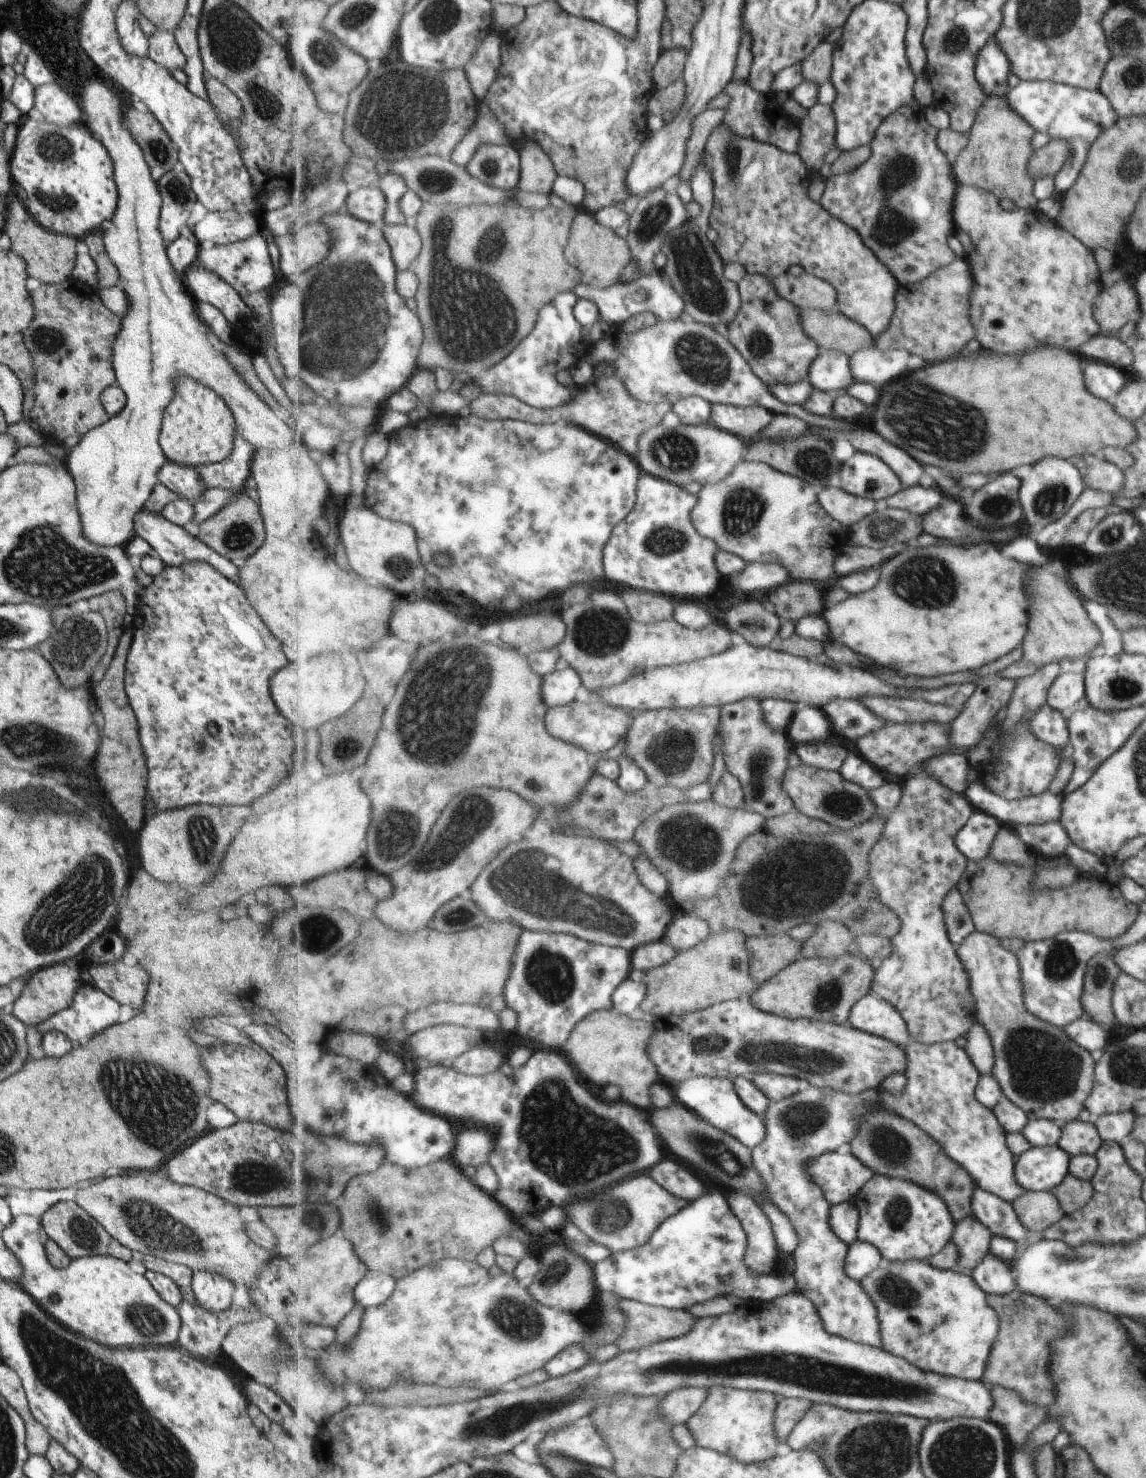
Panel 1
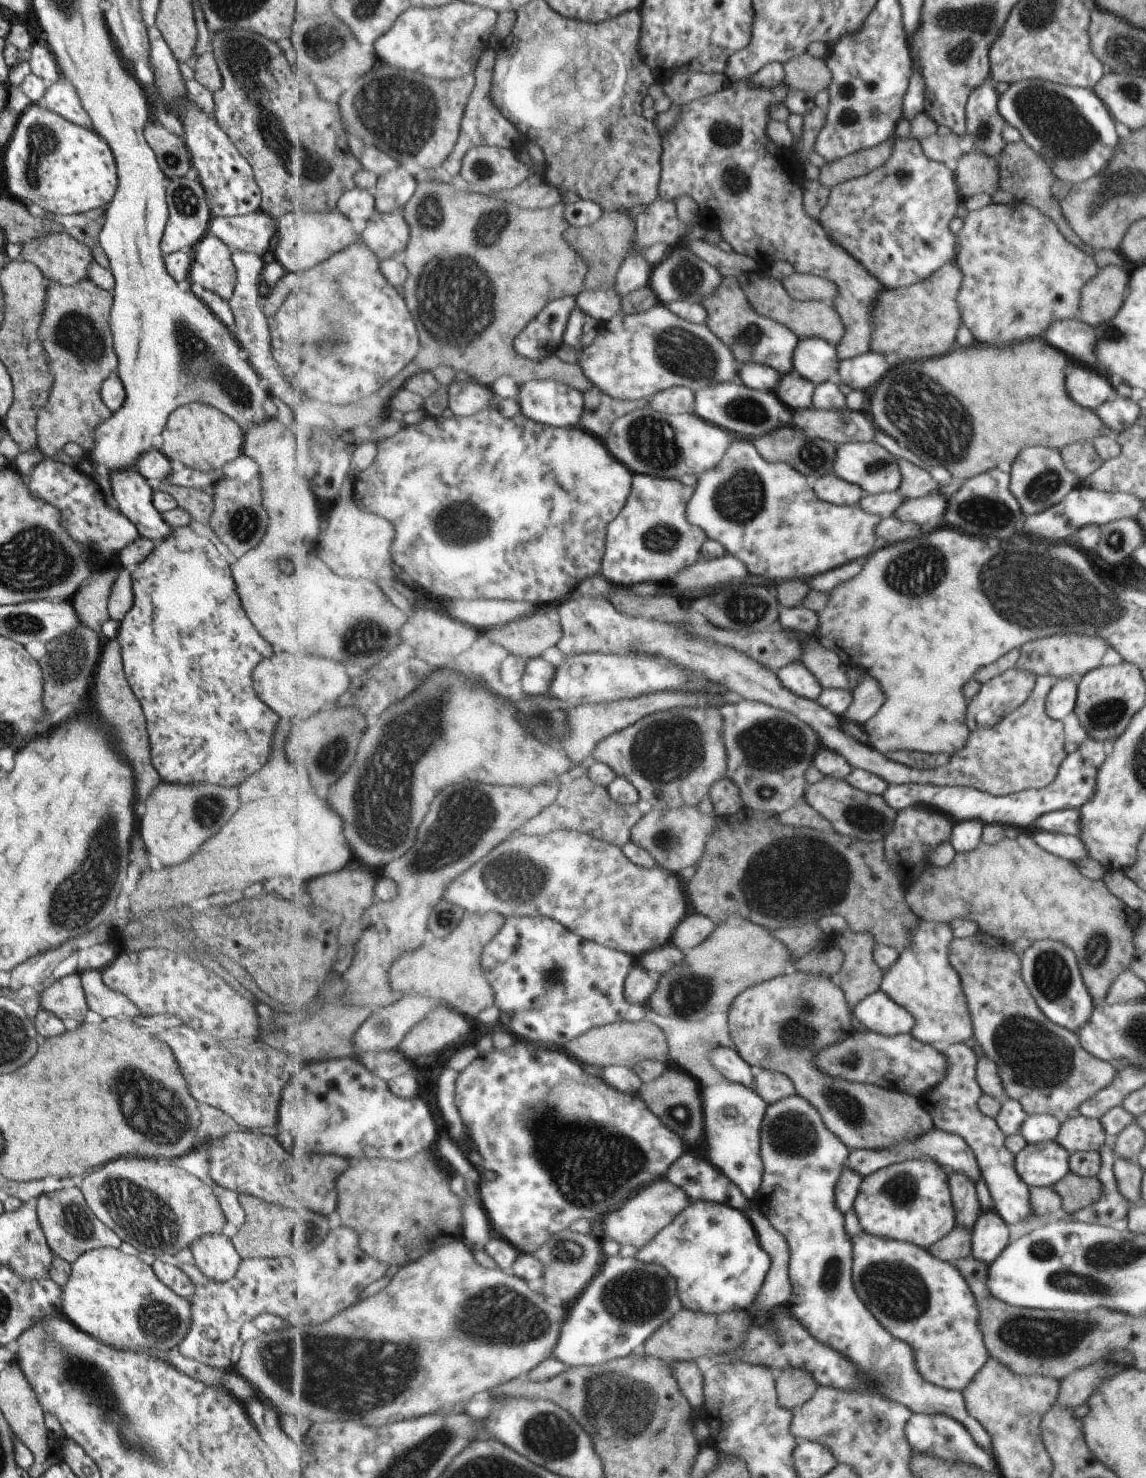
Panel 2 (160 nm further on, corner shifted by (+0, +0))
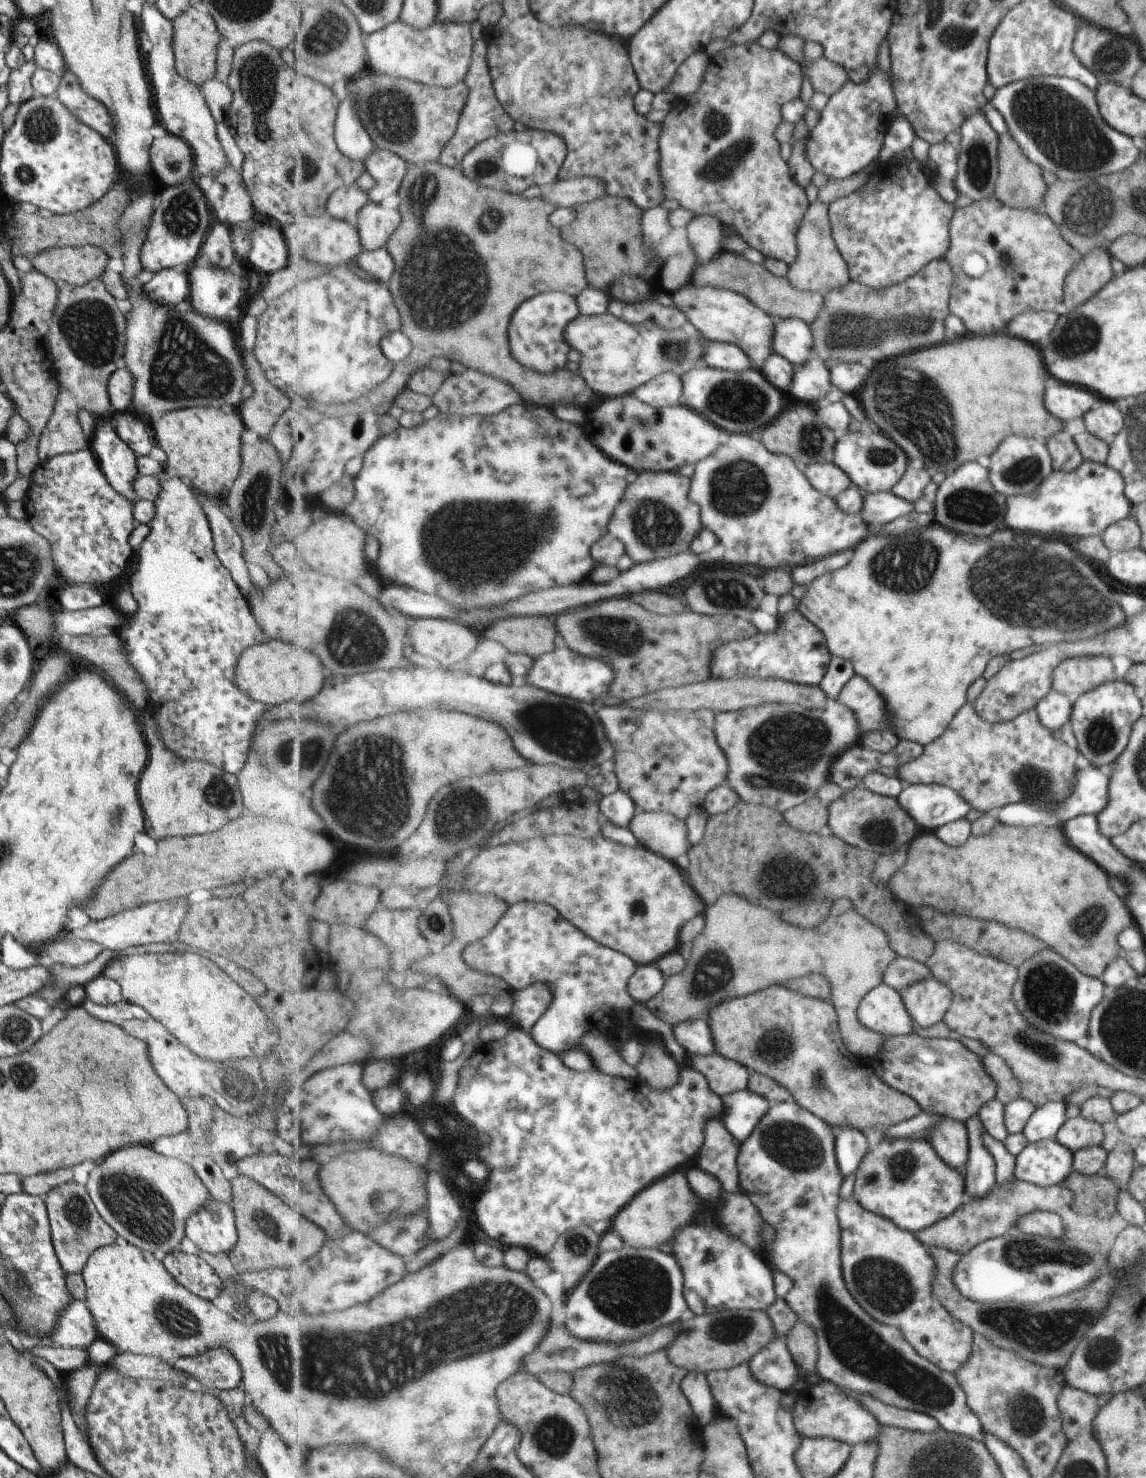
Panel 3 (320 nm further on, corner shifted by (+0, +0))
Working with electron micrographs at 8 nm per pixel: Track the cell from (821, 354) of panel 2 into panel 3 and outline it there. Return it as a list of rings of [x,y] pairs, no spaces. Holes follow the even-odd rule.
[[[772,316],[776,324],[776,334],[773,335],[775,352],[784,356],[794,367],[800,367],[814,354],[814,336],[808,322],[803,319]]]

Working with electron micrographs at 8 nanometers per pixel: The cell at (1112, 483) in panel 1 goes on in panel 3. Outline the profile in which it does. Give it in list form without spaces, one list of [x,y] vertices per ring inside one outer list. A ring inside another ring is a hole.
[[[1064,428],[1057,431],[1055,435],[1048,436],[1043,443],[1048,449],[1055,470],[1069,472],[1082,463],[1081,453]]]

